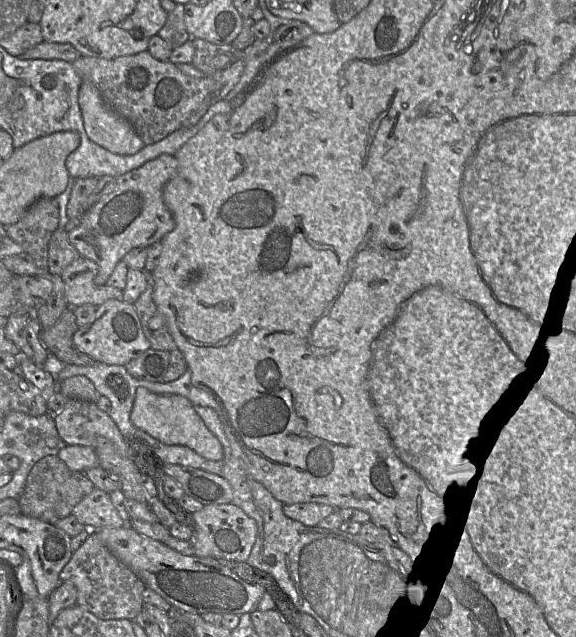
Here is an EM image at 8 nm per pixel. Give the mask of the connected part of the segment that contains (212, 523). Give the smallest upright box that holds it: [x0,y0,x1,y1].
[192,503,258,562]

